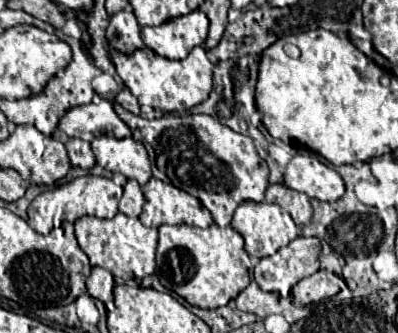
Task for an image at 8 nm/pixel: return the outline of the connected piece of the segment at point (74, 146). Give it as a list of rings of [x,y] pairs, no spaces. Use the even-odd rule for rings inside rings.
[[[69,139],[65,143],[71,165],[73,167],[81,167],[81,169],[91,169],[95,165],[95,155],[91,151],[91,145],[83,139]]]

